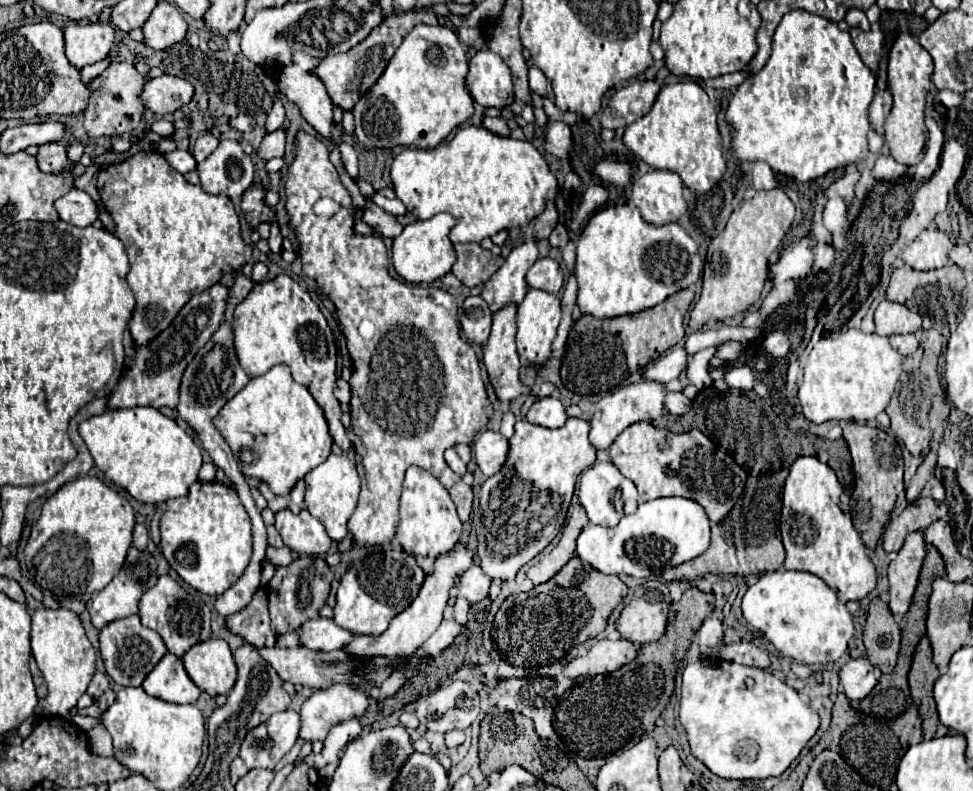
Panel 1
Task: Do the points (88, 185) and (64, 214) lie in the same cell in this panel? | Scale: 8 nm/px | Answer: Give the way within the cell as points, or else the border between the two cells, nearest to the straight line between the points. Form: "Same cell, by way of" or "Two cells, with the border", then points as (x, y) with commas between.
Two cells, with the border (76, 188), (78, 190), (84, 190), (84, 192), (87, 192), (93, 198), (93, 200), (95, 200), (95, 203), (100, 209)

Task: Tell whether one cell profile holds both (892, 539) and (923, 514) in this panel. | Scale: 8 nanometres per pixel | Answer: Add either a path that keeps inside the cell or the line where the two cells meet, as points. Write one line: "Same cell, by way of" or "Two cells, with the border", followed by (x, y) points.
Same cell, by way of (895, 530)

